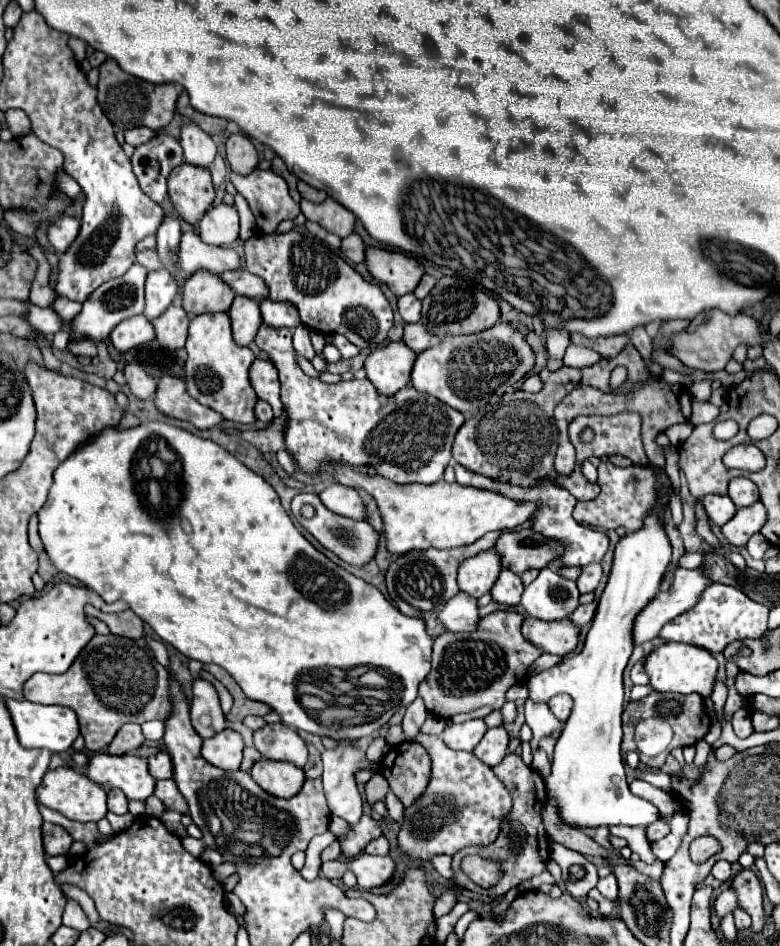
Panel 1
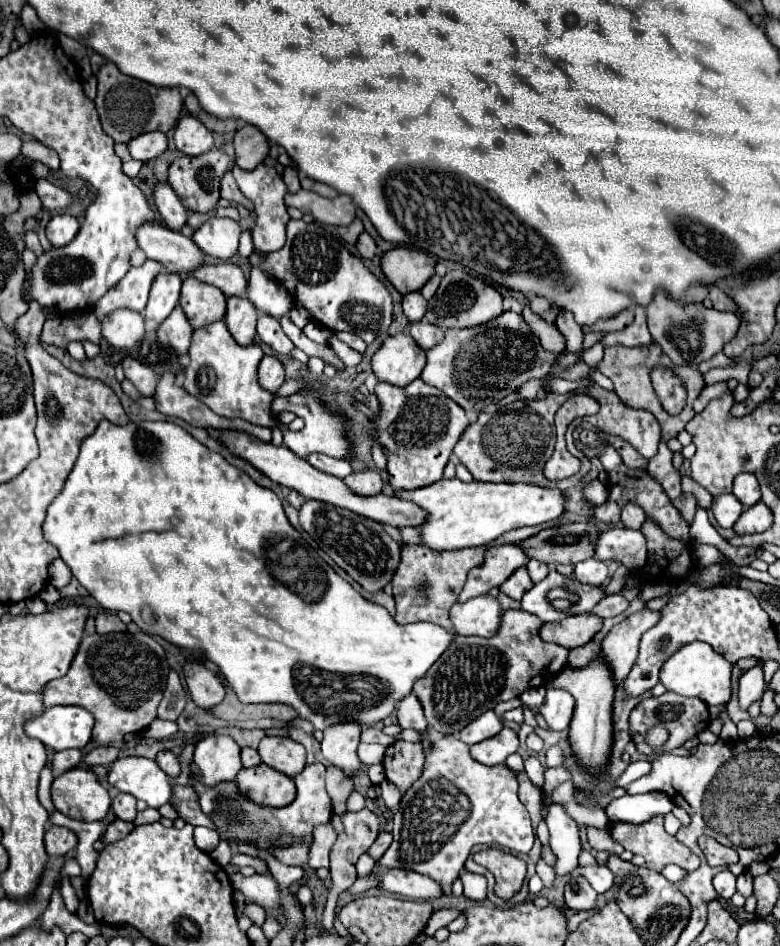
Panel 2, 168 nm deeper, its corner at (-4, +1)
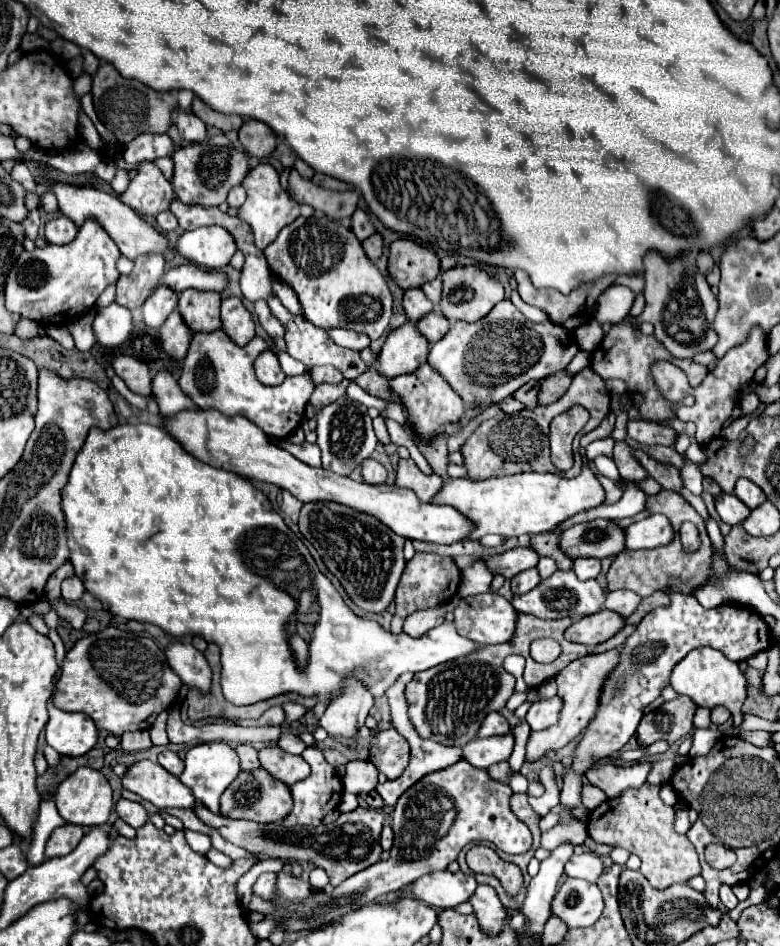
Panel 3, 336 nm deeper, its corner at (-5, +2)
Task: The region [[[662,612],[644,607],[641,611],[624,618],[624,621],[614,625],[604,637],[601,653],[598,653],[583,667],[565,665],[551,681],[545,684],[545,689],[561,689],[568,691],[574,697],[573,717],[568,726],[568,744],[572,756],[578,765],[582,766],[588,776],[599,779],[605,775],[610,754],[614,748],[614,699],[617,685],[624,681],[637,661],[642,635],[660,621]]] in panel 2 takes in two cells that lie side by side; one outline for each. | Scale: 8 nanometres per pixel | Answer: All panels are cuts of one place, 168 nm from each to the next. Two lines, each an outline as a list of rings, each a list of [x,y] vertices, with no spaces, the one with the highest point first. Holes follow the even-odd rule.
[[[644,607],[614,625],[602,640],[601,650],[611,662],[617,684],[624,681],[637,661],[642,635],[660,621],[662,612]]]
[[[601,652],[583,667],[565,665],[544,686],[545,689],[568,691],[574,697],[573,717],[568,726],[568,744],[576,763],[581,765],[585,773],[593,779],[599,779],[605,775],[610,764],[610,754],[614,748],[613,706],[617,685],[611,662]]]

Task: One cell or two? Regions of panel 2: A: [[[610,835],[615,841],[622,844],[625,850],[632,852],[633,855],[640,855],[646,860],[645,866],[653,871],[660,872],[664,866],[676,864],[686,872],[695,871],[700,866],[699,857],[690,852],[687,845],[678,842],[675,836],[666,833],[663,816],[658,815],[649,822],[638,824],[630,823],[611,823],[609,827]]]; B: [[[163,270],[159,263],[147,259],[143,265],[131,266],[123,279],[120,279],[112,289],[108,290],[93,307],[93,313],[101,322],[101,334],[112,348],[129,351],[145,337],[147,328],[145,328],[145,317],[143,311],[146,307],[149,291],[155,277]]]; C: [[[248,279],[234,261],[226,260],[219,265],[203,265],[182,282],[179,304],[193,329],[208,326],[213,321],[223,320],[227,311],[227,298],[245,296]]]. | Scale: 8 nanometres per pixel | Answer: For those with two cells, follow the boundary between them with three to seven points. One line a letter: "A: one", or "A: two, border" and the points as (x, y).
A: one
B: two, border (141, 313), (131, 309), (116, 309), (100, 321)
C: two, border (190, 274), (216, 286), (227, 297)

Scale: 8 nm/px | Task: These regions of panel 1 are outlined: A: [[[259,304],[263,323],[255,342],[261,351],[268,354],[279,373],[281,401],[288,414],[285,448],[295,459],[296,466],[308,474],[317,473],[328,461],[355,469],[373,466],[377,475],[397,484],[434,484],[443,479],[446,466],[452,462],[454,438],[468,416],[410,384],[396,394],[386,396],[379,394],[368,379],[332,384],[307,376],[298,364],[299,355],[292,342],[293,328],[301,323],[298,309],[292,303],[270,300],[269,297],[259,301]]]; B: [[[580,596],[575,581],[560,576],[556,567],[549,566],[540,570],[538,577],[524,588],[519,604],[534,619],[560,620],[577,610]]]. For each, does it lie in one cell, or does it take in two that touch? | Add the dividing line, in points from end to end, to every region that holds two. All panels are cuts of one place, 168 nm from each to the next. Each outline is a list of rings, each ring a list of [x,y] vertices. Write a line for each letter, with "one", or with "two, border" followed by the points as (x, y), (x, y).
A: two, border (263, 323), (265, 322), (274, 327), (290, 327), (292, 329)
B: one

